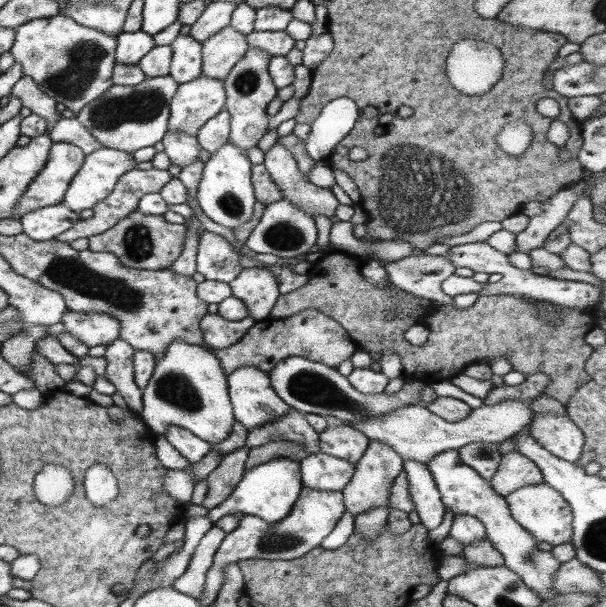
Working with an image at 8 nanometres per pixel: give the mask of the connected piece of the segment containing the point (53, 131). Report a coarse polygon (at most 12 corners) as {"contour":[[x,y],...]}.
{"contour":[[75,116],[61,117],[47,135],[81,148],[103,147]]}

